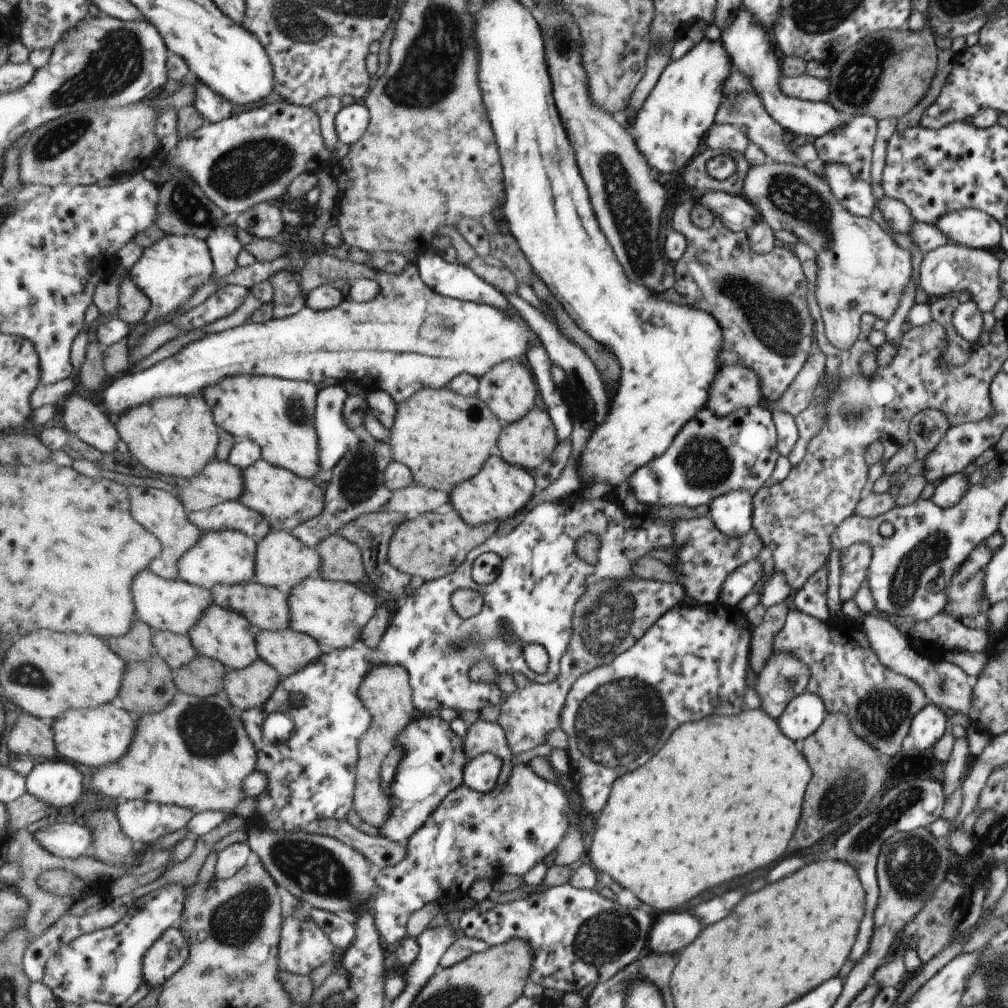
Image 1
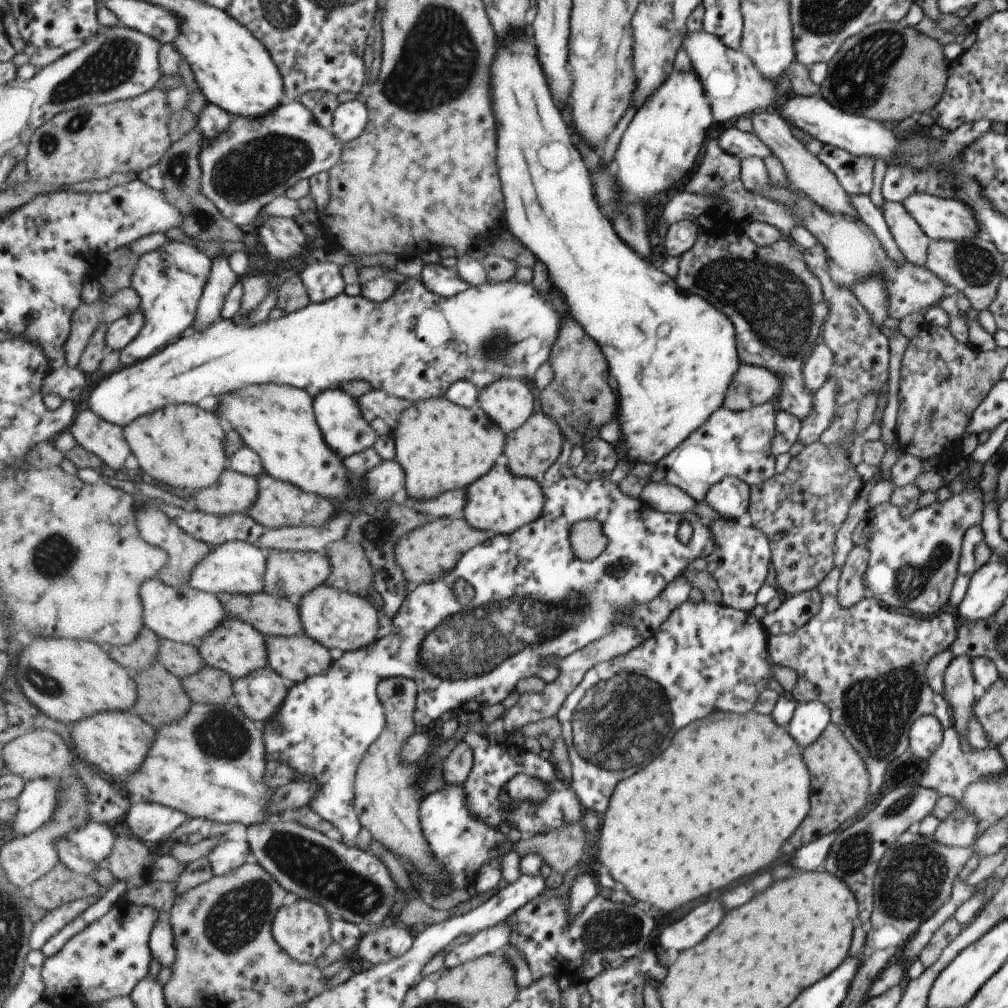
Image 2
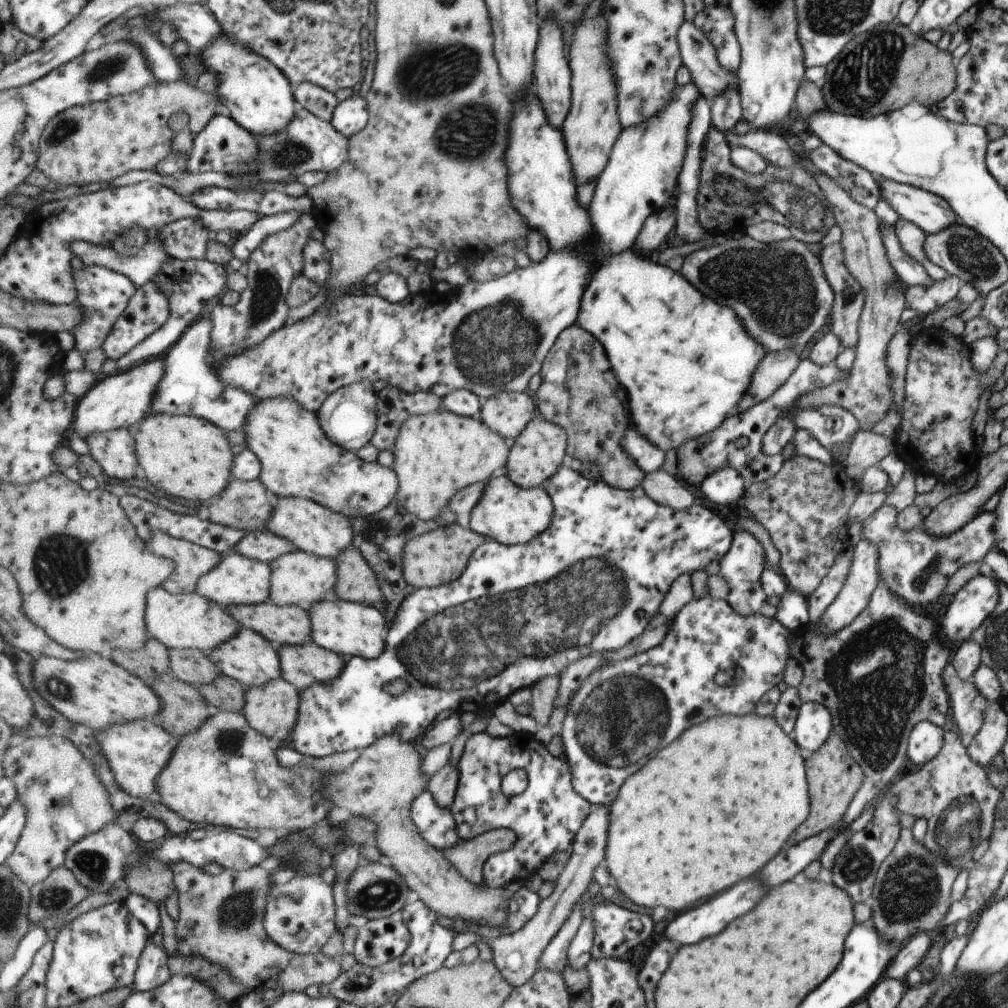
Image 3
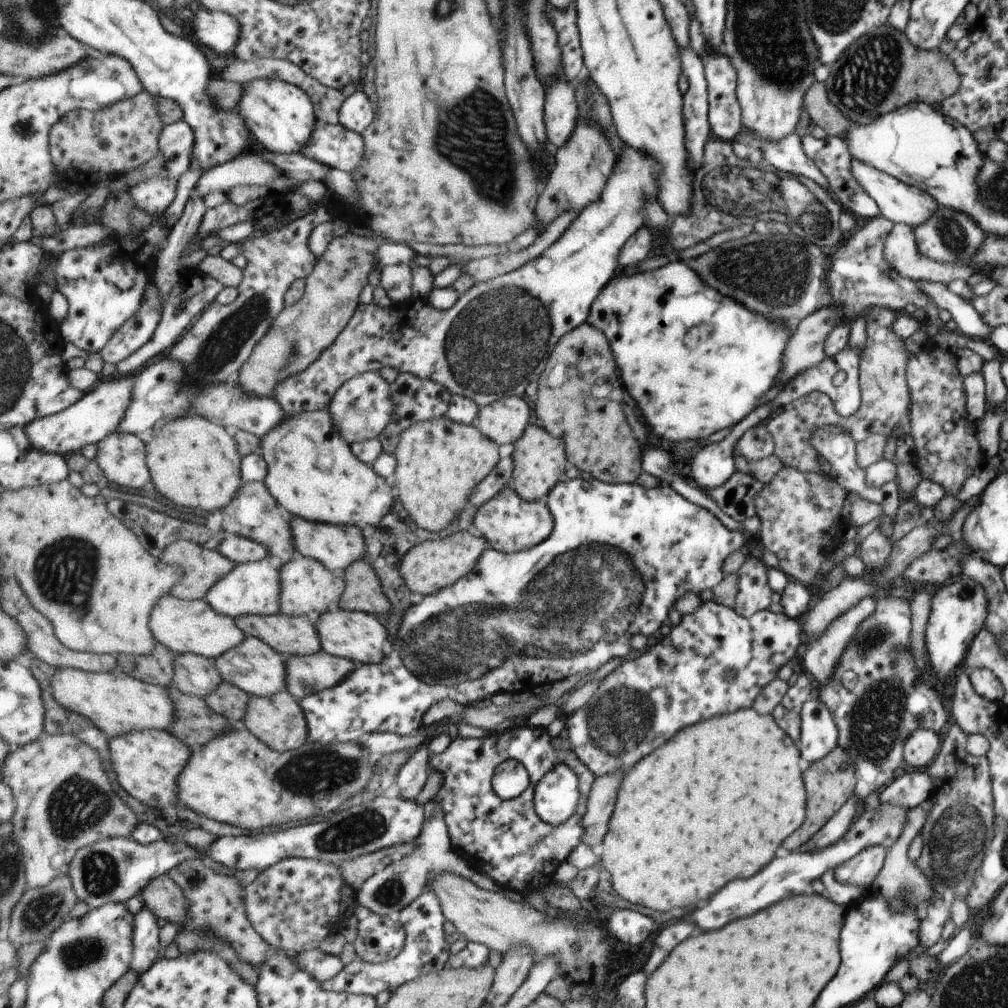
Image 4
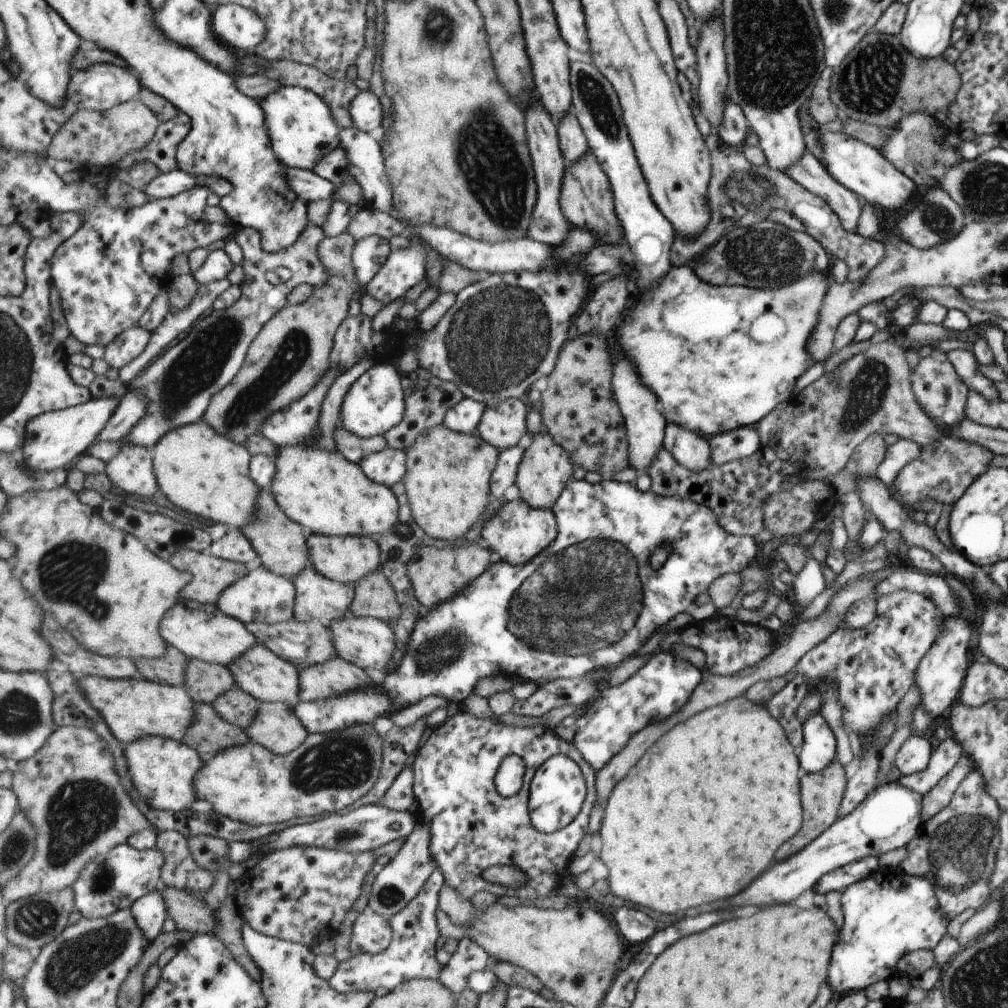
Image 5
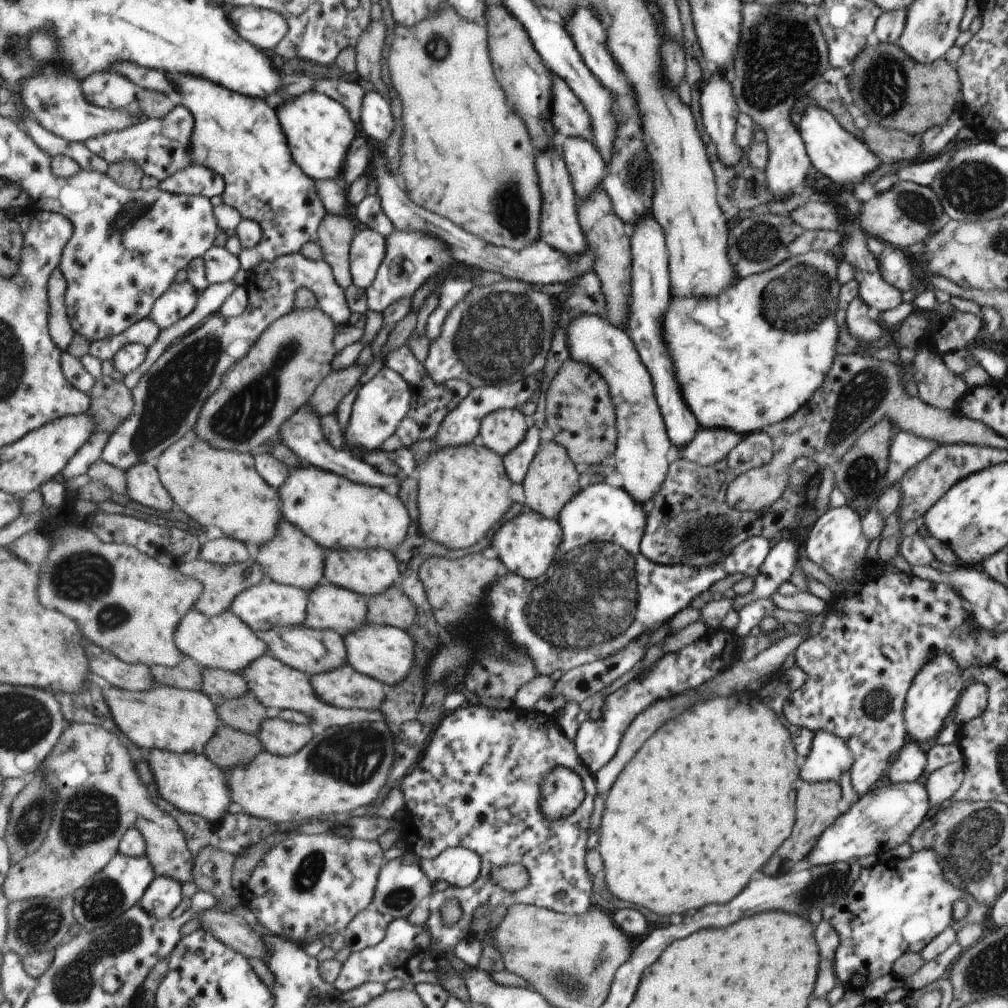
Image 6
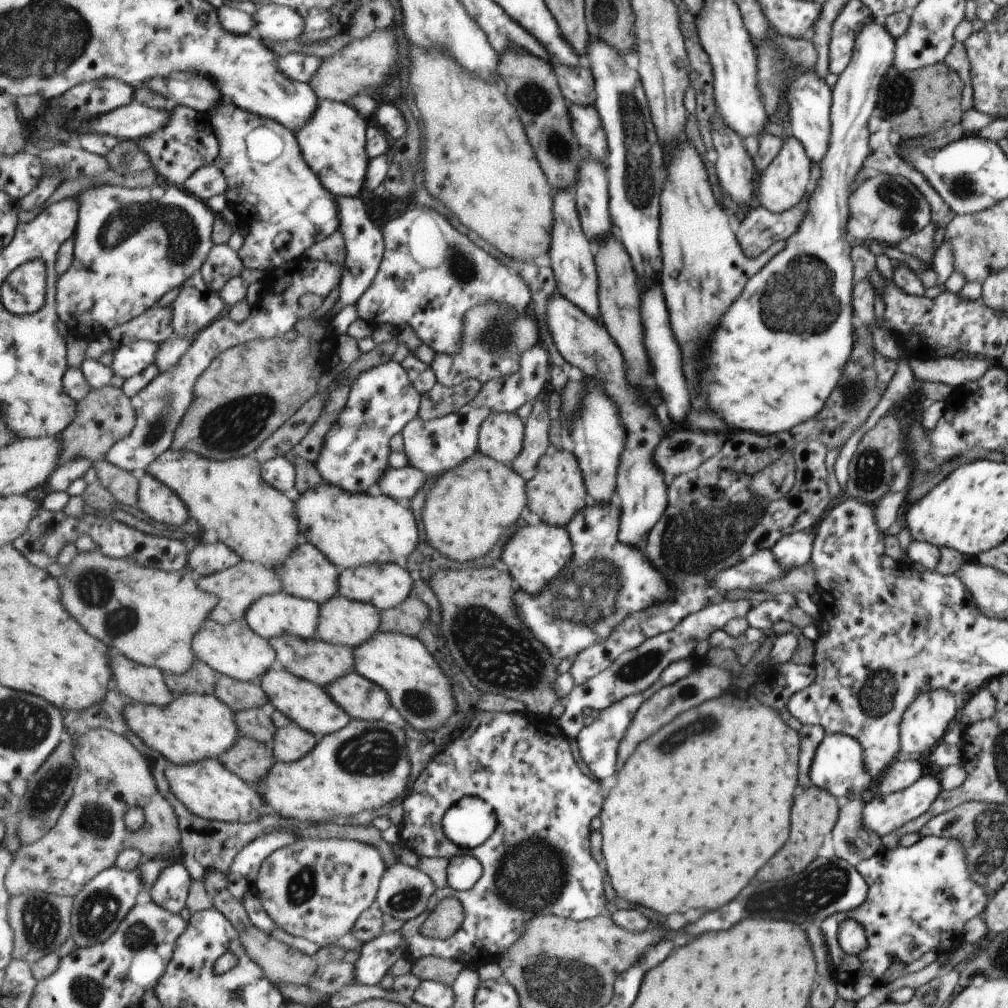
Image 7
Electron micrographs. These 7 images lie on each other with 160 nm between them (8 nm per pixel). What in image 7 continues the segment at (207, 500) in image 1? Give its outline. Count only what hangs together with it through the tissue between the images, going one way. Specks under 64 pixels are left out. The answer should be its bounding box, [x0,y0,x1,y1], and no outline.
[276,539,341,605]

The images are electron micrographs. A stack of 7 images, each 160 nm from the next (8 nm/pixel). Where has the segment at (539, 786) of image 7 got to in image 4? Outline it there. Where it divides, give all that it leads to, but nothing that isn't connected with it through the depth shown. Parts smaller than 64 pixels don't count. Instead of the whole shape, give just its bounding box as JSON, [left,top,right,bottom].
[432,728,593,896]

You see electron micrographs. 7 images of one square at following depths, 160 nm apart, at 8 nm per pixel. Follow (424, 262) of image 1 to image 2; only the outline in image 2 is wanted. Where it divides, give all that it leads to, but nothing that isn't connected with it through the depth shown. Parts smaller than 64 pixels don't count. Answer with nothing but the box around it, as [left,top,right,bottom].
[421,262,471,297]

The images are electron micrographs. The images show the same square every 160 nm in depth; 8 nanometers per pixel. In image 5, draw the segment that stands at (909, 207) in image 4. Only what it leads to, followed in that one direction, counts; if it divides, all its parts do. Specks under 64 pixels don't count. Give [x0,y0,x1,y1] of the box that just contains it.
[815,128,916,210]

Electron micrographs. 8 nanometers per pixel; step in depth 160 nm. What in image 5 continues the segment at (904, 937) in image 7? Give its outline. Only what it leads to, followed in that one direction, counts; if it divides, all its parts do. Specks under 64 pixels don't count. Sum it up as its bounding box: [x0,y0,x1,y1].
[827,867,948,998]

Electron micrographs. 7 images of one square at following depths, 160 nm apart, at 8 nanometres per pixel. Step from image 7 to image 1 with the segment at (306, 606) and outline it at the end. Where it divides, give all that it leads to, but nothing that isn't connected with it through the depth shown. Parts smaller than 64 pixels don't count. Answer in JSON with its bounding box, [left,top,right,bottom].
[178,530,258,590]

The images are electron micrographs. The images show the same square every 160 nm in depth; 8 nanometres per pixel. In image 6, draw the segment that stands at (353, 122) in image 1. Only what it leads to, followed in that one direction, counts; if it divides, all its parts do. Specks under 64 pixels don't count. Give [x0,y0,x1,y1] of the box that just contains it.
[360,91,395,145]

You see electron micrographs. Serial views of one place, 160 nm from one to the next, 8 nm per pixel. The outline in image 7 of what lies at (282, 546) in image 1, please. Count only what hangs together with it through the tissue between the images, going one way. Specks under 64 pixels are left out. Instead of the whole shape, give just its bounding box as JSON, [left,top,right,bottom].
[316,594,381,648]

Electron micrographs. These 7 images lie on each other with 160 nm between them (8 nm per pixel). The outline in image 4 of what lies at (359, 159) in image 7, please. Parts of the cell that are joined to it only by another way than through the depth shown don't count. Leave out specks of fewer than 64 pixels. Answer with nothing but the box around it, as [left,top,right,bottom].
[236,78,318,153]

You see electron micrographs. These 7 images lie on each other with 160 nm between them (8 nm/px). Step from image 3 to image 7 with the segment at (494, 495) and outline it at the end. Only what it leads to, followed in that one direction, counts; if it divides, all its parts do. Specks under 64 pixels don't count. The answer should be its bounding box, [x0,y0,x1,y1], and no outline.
[501,520,573,594]

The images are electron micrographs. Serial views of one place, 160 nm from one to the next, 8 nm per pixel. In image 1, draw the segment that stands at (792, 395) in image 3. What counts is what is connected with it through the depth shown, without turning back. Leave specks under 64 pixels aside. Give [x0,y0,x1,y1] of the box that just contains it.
[628,404,778,509]

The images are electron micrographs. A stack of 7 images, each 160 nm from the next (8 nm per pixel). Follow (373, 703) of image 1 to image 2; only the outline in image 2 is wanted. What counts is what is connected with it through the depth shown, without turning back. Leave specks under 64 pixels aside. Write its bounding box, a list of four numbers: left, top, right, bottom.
[355,677,485,881]

